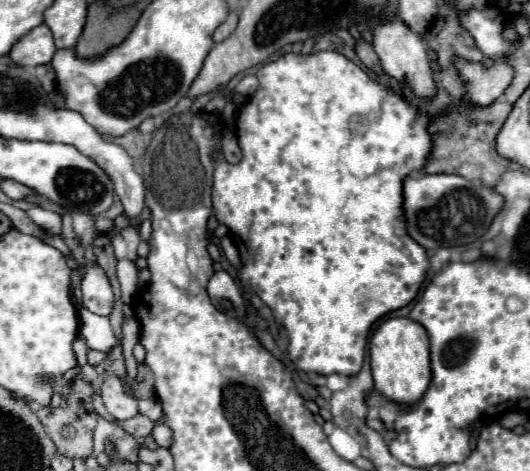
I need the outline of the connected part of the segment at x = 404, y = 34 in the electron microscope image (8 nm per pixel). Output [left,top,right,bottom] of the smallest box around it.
[372,19,436,97]

